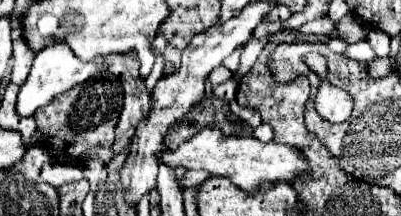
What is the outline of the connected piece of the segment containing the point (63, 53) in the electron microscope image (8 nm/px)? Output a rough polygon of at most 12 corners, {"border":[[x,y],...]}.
{"border":[[68,44],[36,54],[16,112],[34,116],[56,94],[100,74]]}

